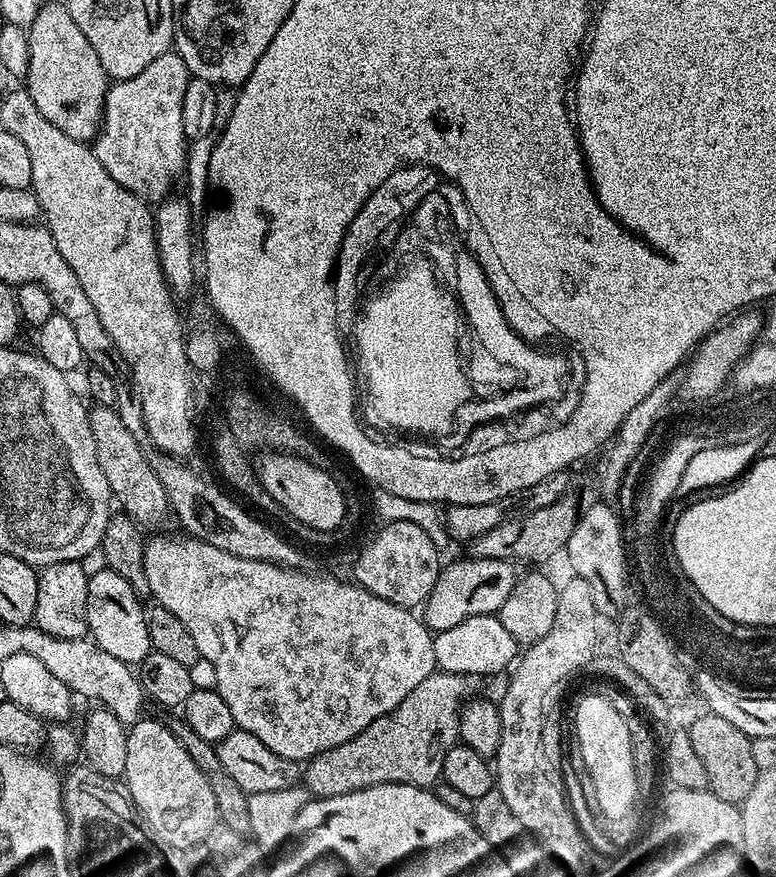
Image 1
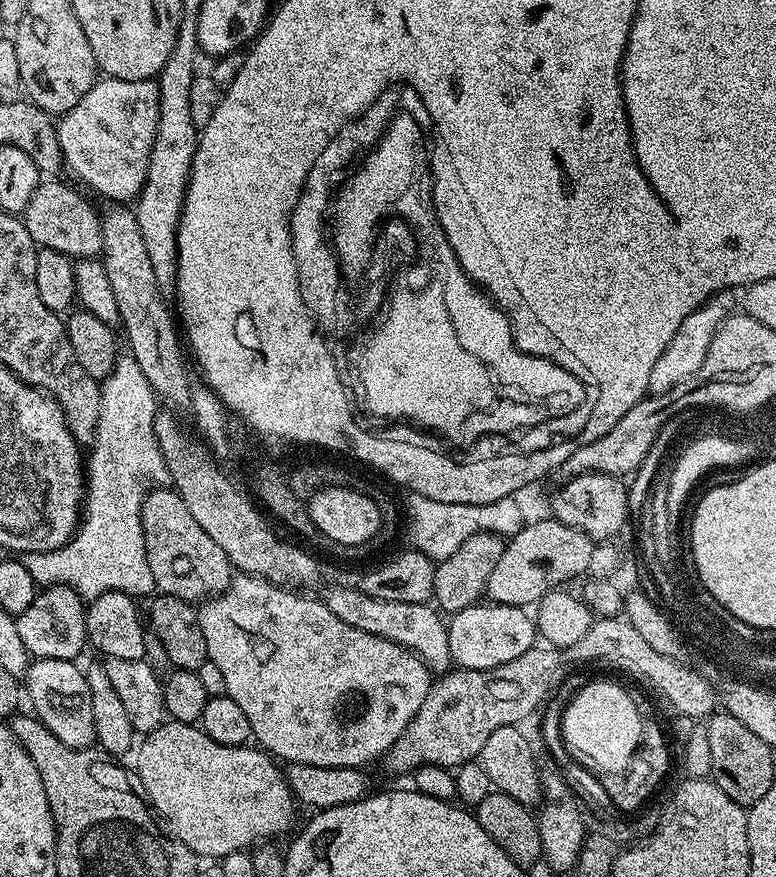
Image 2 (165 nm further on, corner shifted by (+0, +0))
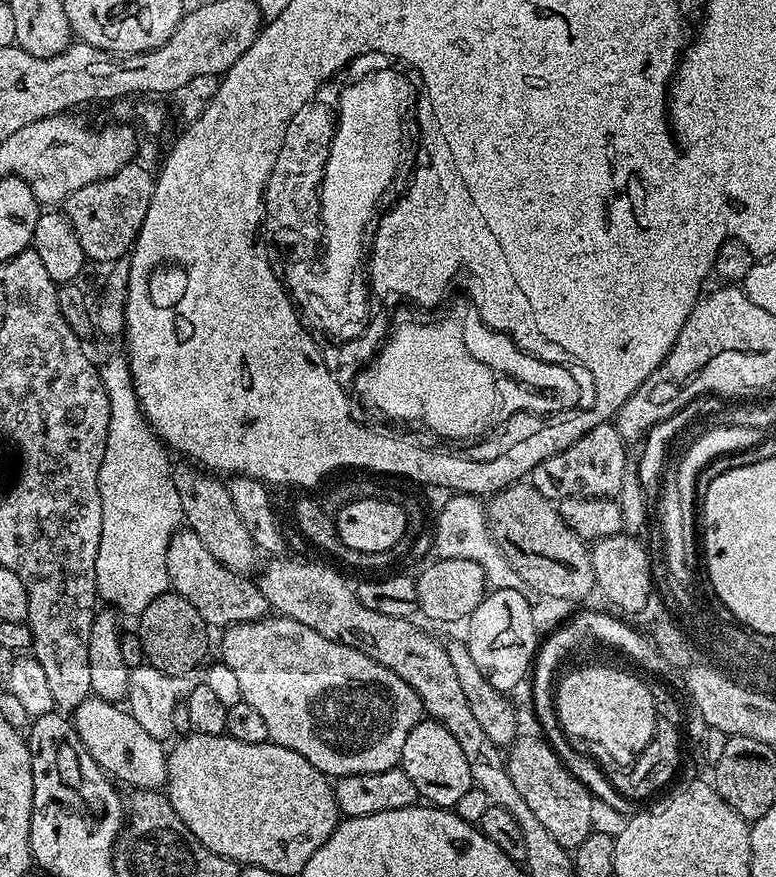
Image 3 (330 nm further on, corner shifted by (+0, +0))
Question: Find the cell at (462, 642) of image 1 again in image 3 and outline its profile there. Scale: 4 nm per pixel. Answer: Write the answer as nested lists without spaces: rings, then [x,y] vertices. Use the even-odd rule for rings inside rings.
[[[492,590],[466,621],[466,643],[470,658],[474,658],[474,666],[482,670],[490,686],[505,694],[511,693],[511,688],[518,687],[523,680],[525,683],[536,658],[538,635],[534,628],[531,606],[531,602],[518,590]]]

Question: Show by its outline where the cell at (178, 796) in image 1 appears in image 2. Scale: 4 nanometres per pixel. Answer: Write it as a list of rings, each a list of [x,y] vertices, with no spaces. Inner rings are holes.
[[[177,720],[165,722],[160,724],[143,737],[144,740],[139,741],[138,751],[135,753],[136,764],[134,763],[135,771],[140,773],[142,778],[142,786],[146,786],[146,796],[148,803],[152,805],[157,817],[170,829],[171,835],[177,841],[186,846],[190,846],[190,850],[195,852],[197,857],[204,858],[204,856],[216,856],[215,858],[222,858],[226,854],[234,854],[235,852],[242,852],[251,849],[253,846],[259,845],[261,842],[271,841],[272,836],[280,836],[292,824],[292,815],[298,809],[298,801],[293,796],[285,771],[281,765],[269,753],[261,750],[256,746],[222,746],[222,742],[214,742],[214,738],[210,738],[204,729],[196,724],[183,724]]]

